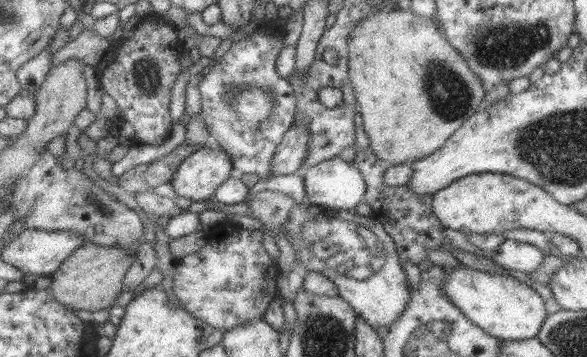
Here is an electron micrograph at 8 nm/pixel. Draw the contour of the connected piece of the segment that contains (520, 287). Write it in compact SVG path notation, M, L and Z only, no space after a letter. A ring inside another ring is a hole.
M463 265L448 268L448 273L444 275L442 281L443 291L455 307L470 318L472 323L499 340L520 341L536 338L544 319L549 314L539 293L511 275L486 273Z

